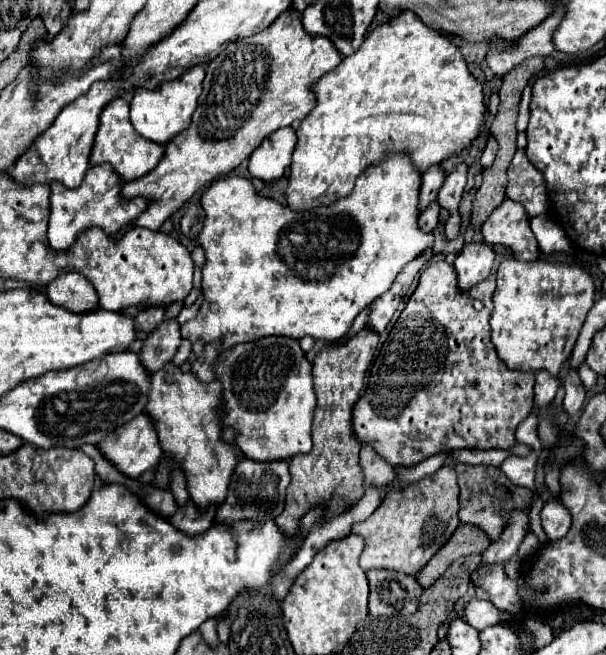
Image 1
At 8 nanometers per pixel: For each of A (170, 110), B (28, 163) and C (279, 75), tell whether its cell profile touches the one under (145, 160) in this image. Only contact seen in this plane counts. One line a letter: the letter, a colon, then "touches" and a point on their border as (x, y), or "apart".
A: touches (137, 131)
B: touches (98, 125)
C: touches (151, 170)

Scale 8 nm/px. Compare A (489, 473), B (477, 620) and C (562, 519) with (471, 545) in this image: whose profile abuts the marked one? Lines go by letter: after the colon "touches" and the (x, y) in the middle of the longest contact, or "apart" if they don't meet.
A: touches (478, 528)
B: apart
C: apart

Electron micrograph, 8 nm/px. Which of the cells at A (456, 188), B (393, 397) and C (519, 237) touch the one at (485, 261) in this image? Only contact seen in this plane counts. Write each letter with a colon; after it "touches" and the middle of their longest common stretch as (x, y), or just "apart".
A: apart
B: touches (472, 287)
C: touches (487, 243)

